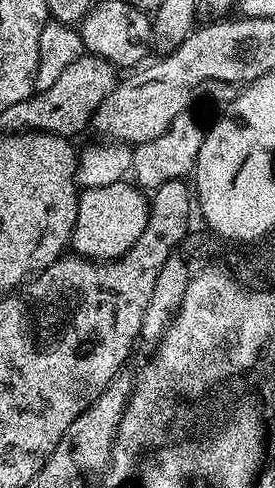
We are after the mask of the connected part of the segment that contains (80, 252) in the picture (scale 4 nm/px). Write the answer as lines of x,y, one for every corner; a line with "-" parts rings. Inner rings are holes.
120,180
111,186
86,188
77,197
77,217
73,227
71,248
78,256
87,260
117,260
135,242
149,221
150,201
145,200
146,193
136,183

